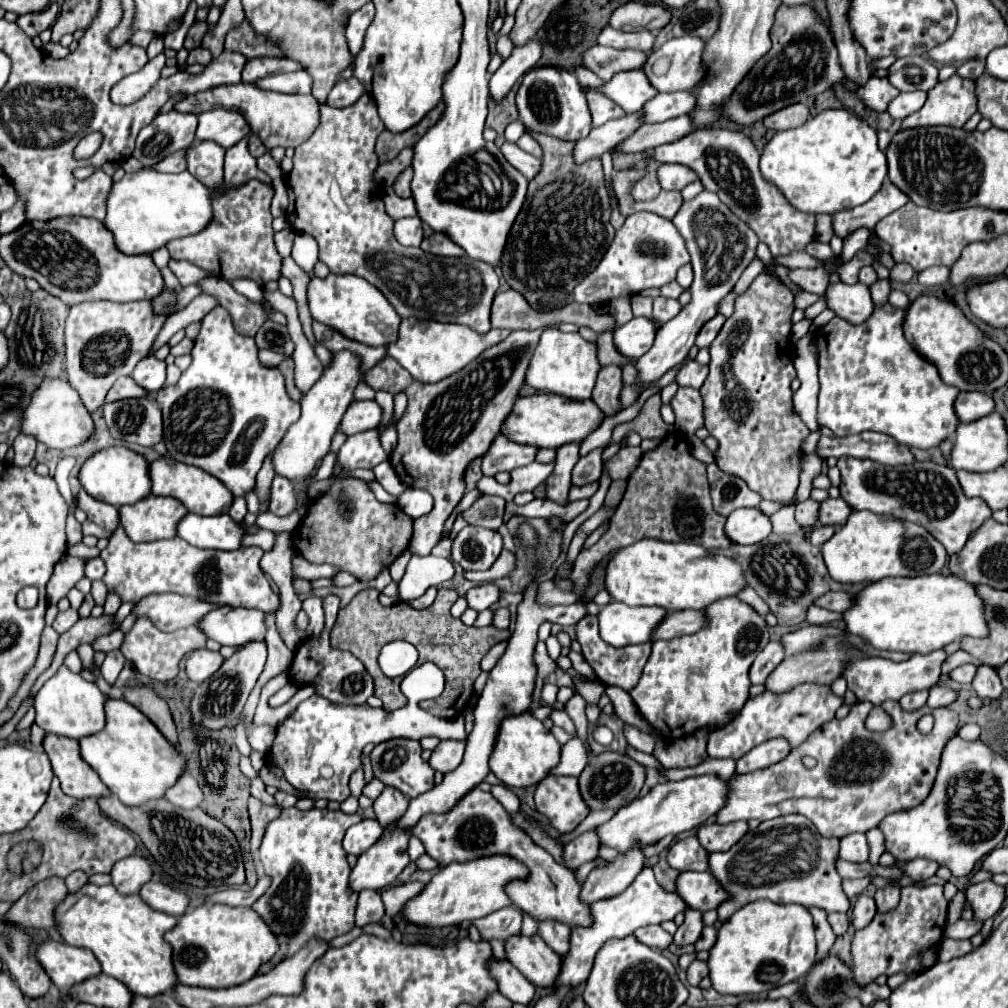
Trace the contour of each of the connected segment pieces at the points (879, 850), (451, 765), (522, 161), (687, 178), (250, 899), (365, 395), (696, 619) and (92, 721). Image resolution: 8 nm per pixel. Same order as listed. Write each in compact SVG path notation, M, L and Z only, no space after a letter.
M872 828L866 832L866 838L868 838L868 844L870 844L870 858L868 862L872 864L878 864L878 858L884 854L884 836L878 828Z
M442 740L434 750L432 756L428 760L428 764L442 774L448 774L452 770L456 770L462 762L462 754L464 754L464 742L458 740Z
M504 142L500 146L500 152L504 154L504 158L516 168L520 170L524 176L528 176L528 180L532 180L538 170L540 170L540 160L530 156L528 152L524 152L516 142Z
M662 164L662 168L658 168L658 180L664 190L684 190L690 182L696 182L698 176L682 164Z
M260 876L258 884L252 890L236 890L236 888L228 888L224 892L216 892L212 896L206 898L206 902L216 902L216 904L230 904L230 906L252 906L270 886L268 876Z
M360 380L354 391L354 400L374 400L374 398L375 391L367 386L367 384L363 380Z
M680 610L680 612L668 612L664 616L664 624L656 628L656 636L652 636L652 642L656 640L672 640L676 636L692 634L704 626L702 612L696 610Z
M62 666L36 694L34 708L36 708L36 724L44 728L46 732L68 736L68 738L80 738L80 736L92 736L92 732L100 732L104 728L104 704L108 696L100 692L100 688L94 682L86 682L80 674L70 672L66 666Z

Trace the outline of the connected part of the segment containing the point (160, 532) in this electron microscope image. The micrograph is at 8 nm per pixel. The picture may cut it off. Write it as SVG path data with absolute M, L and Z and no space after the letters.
M154 496L120 508L120 524L134 542L154 542L176 536L176 524L188 514L180 500Z

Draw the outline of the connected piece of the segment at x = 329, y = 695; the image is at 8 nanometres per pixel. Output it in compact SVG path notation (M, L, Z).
M328 594L324 598L324 612L326 612L324 630L318 636L306 638L304 642L298 644L292 666L290 666L290 680L298 688L314 686L316 694L336 704L366 704L366 700L374 694L372 676L368 674L364 664L354 654L344 652L344 650L334 650L330 646L330 630L336 622L338 610L340 610L340 598L336 594Z

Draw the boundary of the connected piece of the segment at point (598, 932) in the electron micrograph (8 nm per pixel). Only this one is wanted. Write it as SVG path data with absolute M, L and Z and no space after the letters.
M644 866L642 872L636 876L636 880L622 894L608 898L608 900L594 902L594 904L590 904L590 908L592 908L592 924L588 928L572 928L570 950L568 950L568 956L562 956L562 968L554 982L554 988L558 988L558 986L568 986L570 990L578 988L580 984L584 984L588 980L594 956L606 940L624 938L624 936L634 934L642 926L652 926L652 924L660 924L664 920L672 920L680 910L686 910L686 904L674 892L666 894L658 886L652 868Z

